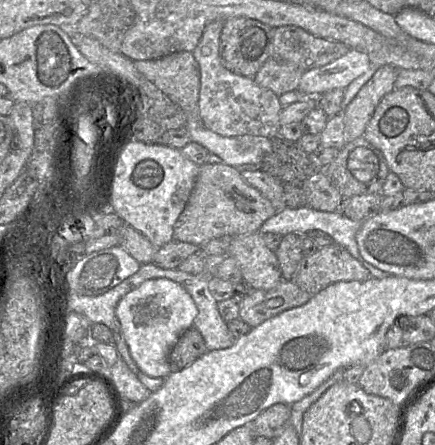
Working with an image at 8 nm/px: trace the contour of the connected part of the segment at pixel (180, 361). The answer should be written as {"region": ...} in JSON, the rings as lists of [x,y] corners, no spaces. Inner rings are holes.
{"region":[[[194,327],[181,335],[169,355],[170,372],[175,373],[191,365],[207,352],[201,333]]]}

